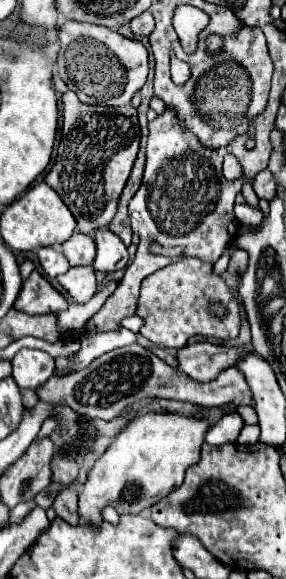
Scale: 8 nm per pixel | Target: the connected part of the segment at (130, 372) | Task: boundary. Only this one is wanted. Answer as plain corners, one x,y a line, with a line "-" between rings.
141,346
115,348
99,356
97,360
93,360
85,370
79,370
63,378
55,378
55,376
49,378
35,392
45,402
65,404
77,414
85,414
89,418
103,418
103,420
113,420
115,416
123,414
133,402
139,402
143,398
175,398
175,400
187,400
199,406
223,406
223,404
253,406
255,404
243,372
235,366
223,370
215,380
207,384
191,384
191,380
185,380
185,376
177,376
177,372
173,372
169,364
165,364
153,352

